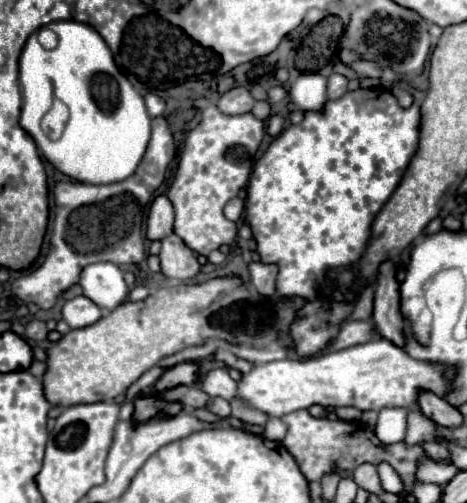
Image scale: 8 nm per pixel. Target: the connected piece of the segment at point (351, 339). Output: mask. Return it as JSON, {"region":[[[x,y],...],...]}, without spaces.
{"region":[[[354,320],[354,322],[348,322],[342,326],[338,338],[330,344],[330,350],[342,350],[342,348],[350,348],[356,344],[364,344],[364,342],[372,340],[372,336],[374,336],[372,322]]]}

